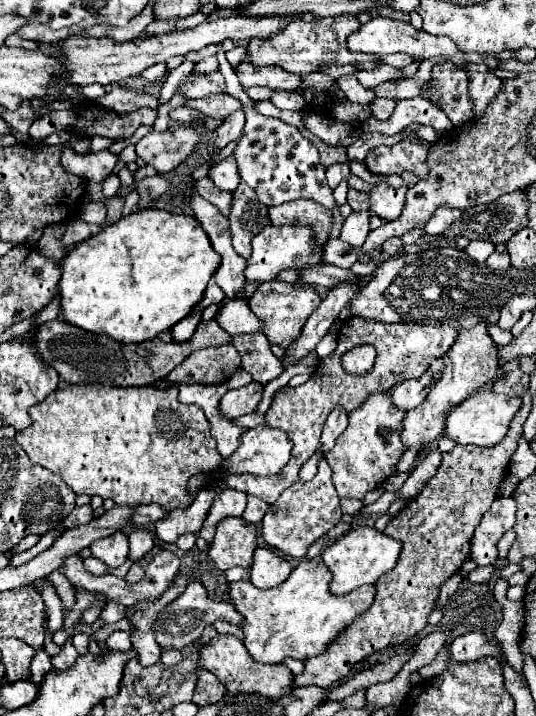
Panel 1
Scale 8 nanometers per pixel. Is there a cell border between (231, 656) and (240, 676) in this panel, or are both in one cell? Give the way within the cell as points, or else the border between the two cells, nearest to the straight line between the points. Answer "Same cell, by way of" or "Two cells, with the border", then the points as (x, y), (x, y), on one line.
Same cell, by way of (237, 666)

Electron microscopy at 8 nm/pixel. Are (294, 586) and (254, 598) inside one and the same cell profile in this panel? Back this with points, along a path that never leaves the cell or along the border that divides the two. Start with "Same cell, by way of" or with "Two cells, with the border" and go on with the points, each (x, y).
Same cell, by way of (284, 592), (272, 608)

